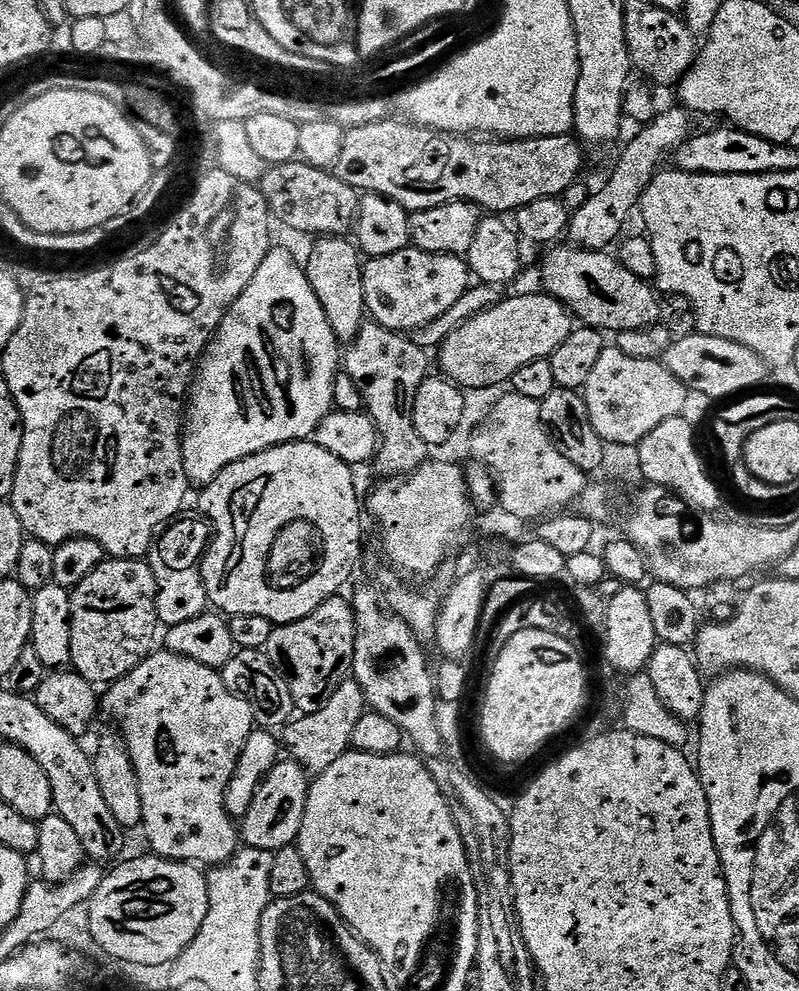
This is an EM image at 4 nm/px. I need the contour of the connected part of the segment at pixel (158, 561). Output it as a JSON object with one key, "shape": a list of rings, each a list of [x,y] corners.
{"shape":[[[186,516],[171,521],[157,535],[146,557],[156,579],[156,618],[164,626],[190,622],[190,618],[198,618],[209,607],[200,565],[210,543],[210,524],[207,519]]]}

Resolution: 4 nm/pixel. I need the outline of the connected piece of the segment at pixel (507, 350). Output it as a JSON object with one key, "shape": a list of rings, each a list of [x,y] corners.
{"shape":[[[539,294],[540,296],[512,296],[501,299],[500,303],[480,312],[470,322],[458,326],[454,334],[445,338],[438,349],[440,355],[439,371],[452,383],[460,385],[465,390],[471,388],[496,388],[499,384],[507,385],[522,366],[535,360],[549,359],[566,338],[570,338],[574,327],[574,317],[562,302],[558,302],[553,296]]]}

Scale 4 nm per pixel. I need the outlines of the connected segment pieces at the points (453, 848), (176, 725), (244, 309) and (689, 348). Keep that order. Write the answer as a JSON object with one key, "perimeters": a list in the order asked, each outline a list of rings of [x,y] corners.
{"perimeters":[[[[349,750],[345,756],[338,758],[338,762],[334,762],[334,766],[330,766],[330,770],[319,773],[308,785],[306,814],[302,818],[302,830],[298,841],[302,859],[306,862],[306,870],[310,870],[311,887],[319,896],[329,900],[339,910],[340,917],[352,927],[353,932],[364,943],[376,944],[376,948],[384,952],[381,960],[388,960],[391,968],[405,968],[407,964],[412,964],[412,960],[416,960],[416,952],[420,952],[420,944],[424,944],[424,936],[428,936],[428,928],[432,928],[432,920],[436,920],[436,912],[442,907],[440,895],[443,894],[444,887],[455,876],[467,877],[469,875],[468,855],[464,849],[460,827],[456,824],[453,805],[450,800],[450,805],[448,805],[448,800],[444,797],[439,782],[428,773],[427,766],[429,765],[415,755],[412,755],[413,757],[404,755],[375,756]]],[[[167,650],[153,651],[152,655],[145,658],[138,666],[134,666],[134,670],[130,670],[130,674],[126,674],[121,680],[115,680],[112,684],[107,685],[105,692],[108,693],[105,696],[103,693],[102,696],[103,711],[105,708],[120,723],[119,735],[122,737],[124,745],[128,747],[132,765],[138,774],[138,790],[142,790],[142,818],[144,819],[142,833],[144,832],[149,846],[152,847],[149,849],[164,860],[183,860],[197,866],[225,864],[242,844],[237,821],[226,810],[226,790],[230,786],[234,766],[238,766],[242,746],[246,746],[246,738],[250,738],[250,734],[256,728],[256,719],[250,710],[250,706],[246,706],[246,702],[242,702],[242,698],[238,698],[234,694],[230,694],[230,690],[226,690],[224,677],[217,669],[202,666],[202,662],[182,658],[178,654]]],[[[273,246],[266,254],[266,258],[262,258],[262,266],[258,266],[254,278],[250,278],[250,286],[246,286],[246,290],[242,290],[242,294],[232,303],[232,307],[222,318],[211,344],[204,351],[204,355],[200,357],[192,387],[186,397],[186,419],[182,424],[182,462],[186,466],[186,478],[189,485],[203,486],[214,482],[216,475],[222,470],[226,470],[226,466],[247,456],[264,452],[267,448],[276,448],[280,444],[291,444],[298,440],[315,437],[322,418],[326,418],[326,414],[333,411],[334,382],[336,374],[341,371],[341,368],[342,345],[336,339],[334,330],[330,330],[330,322],[326,322],[326,310],[322,310],[322,302],[318,302],[318,294],[314,294],[307,274],[304,273],[304,269],[299,263],[296,265],[290,249]]],[[[699,334],[684,336],[681,340],[680,337],[673,339],[662,357],[662,362],[670,370],[670,374],[674,374],[674,378],[678,378],[693,393],[701,392],[712,400],[721,399],[720,401],[759,389],[763,385],[760,383],[763,382],[766,371],[764,360],[758,354],[754,354],[754,350],[733,340]]]]}

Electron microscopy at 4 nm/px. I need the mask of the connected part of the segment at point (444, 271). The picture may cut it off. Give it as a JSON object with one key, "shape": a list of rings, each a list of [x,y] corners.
{"shape":[[[409,246],[394,254],[371,257],[364,264],[362,290],[367,315],[391,332],[411,334],[434,322],[434,318],[442,318],[469,287],[468,261],[459,256],[430,254]]]}

